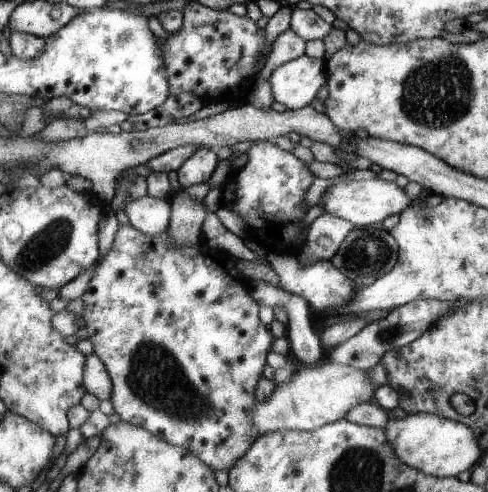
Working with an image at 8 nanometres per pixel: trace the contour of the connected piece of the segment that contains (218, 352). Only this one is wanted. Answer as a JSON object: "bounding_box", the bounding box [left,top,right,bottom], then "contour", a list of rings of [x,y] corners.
{"bounding_box":[80,226,272,472],"contour":[[[120,226],[115,234],[113,247],[106,252],[106,256],[100,259],[89,289],[81,296],[85,302],[85,309],[80,316],[86,321],[88,339],[94,345],[94,354],[103,360],[112,379],[110,399],[115,412],[122,421],[145,428],[161,437],[162,440],[169,441],[170,444],[191,450],[215,471],[228,472],[258,440],[259,430],[253,423],[255,390],[262,376],[262,368],[266,368],[264,366],[266,356],[272,346],[272,334],[268,330],[270,326],[267,326],[264,332],[264,324],[258,318],[258,303],[250,296],[246,288],[246,284],[252,282],[252,279],[246,278],[238,271],[237,259],[227,252],[210,248],[204,239],[191,247],[174,247],[167,241],[167,232],[157,237],[149,237],[131,226]]]}

